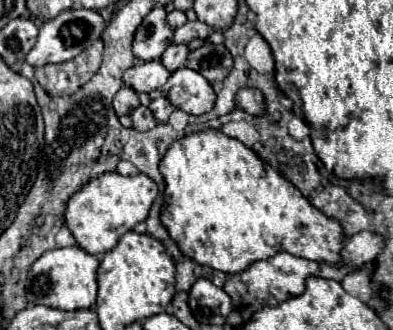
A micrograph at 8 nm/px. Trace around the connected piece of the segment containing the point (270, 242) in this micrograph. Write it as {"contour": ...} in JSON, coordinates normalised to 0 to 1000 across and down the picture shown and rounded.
{"contour":[[[522,391],[471,409],[430,445],[410,482],[405,518],[425,555],[410,676],[450,730],[466,773],[496,785],[501,797],[567,827],[608,827],[644,791],[690,785],[700,767],[725,761],[751,779],[817,791],[852,809],[873,803],[868,755],[878,718],[868,676],[791,621],[746,555],[735,555],[710,518],[700,518],[608,421],[593,421],[557,391]]]}

